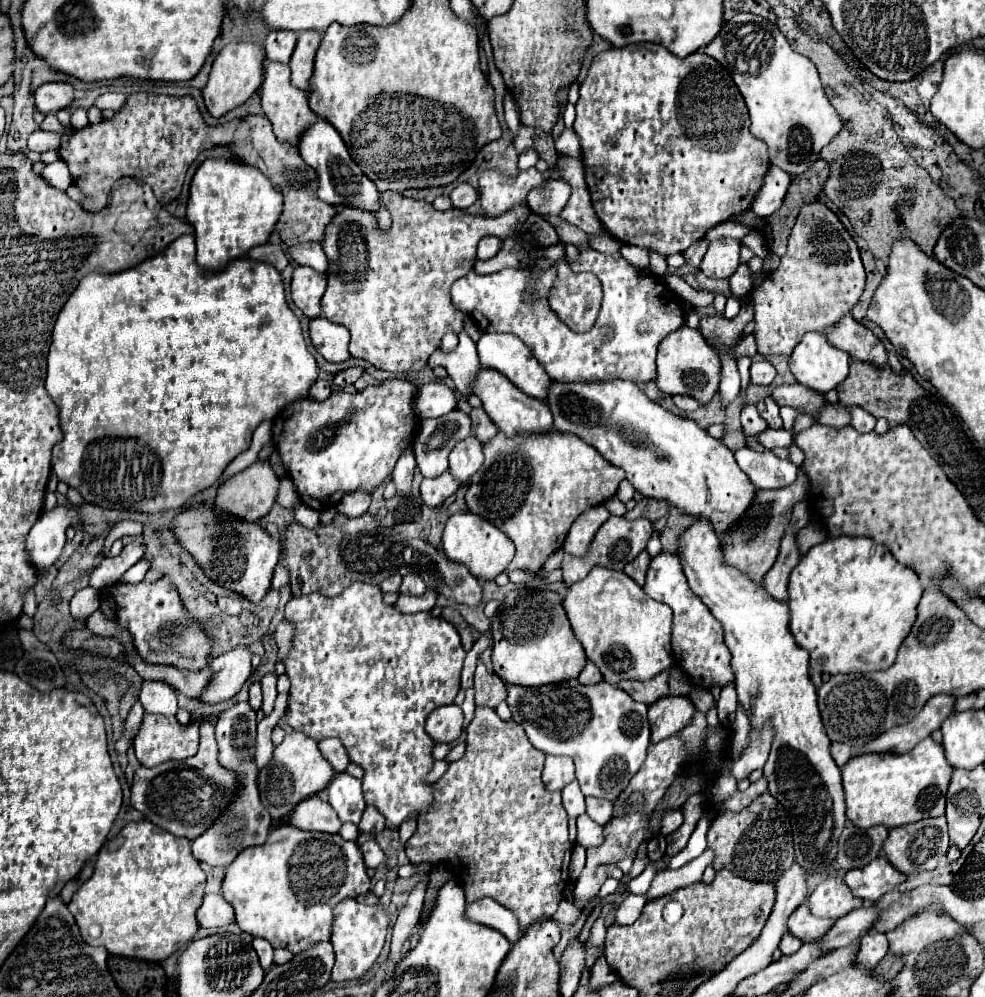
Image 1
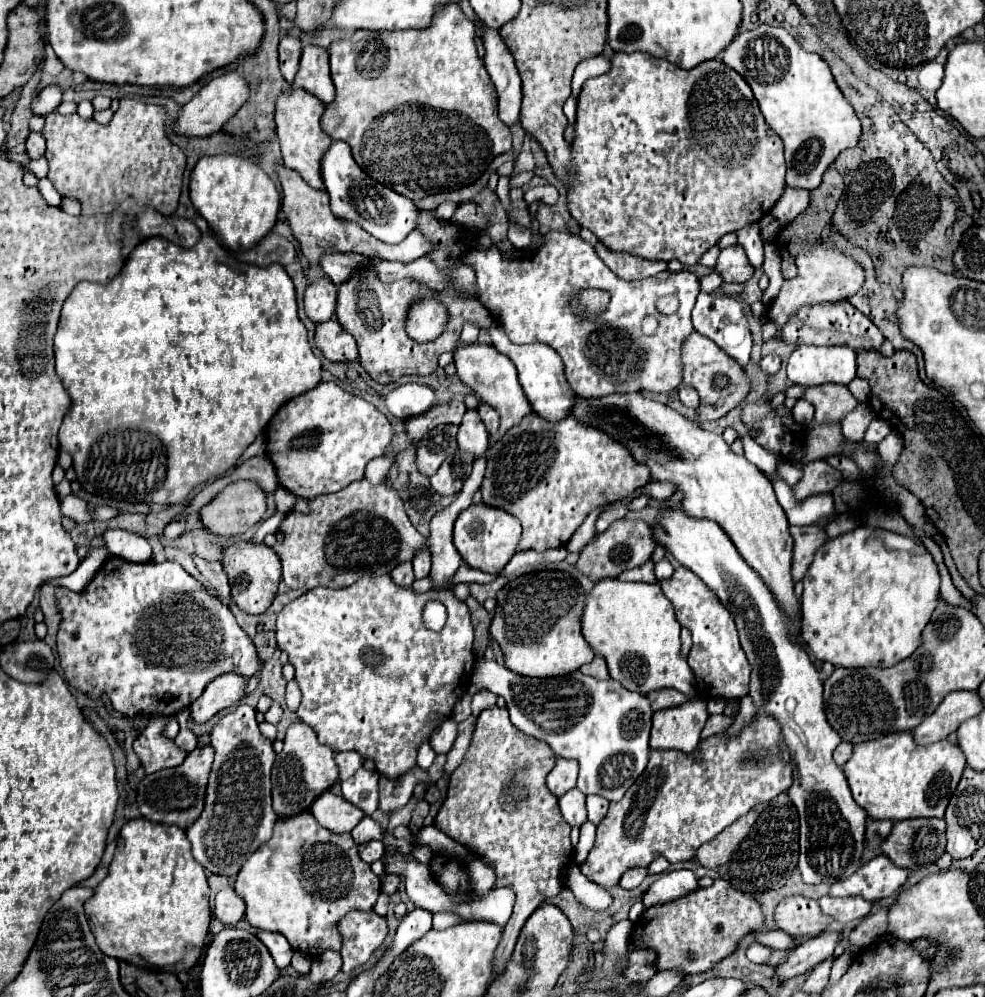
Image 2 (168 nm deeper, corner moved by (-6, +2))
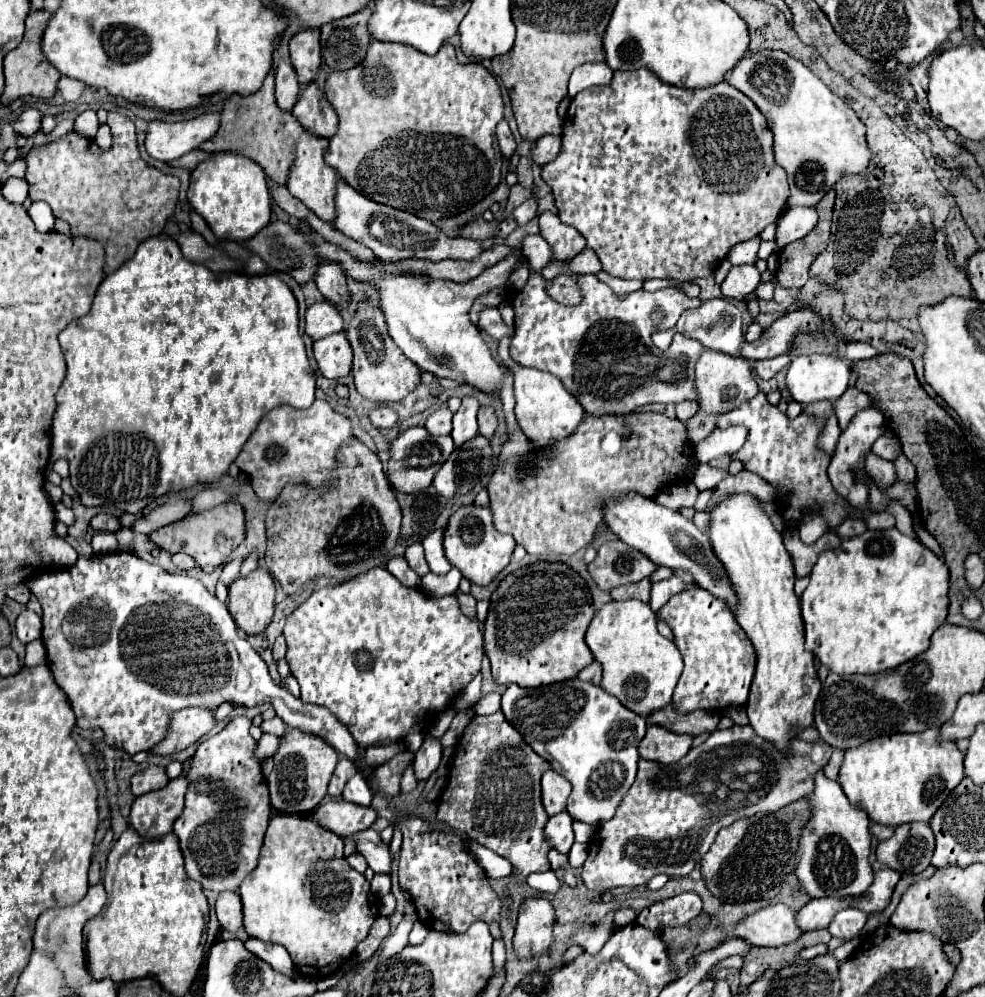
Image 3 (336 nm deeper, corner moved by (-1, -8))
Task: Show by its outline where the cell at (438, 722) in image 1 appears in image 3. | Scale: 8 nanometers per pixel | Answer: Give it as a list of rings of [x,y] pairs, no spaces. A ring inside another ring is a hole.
[[[426,737],[422,747],[418,749],[416,757],[414,757],[414,775],[418,781],[426,781],[440,765],[440,757],[442,757],[442,747],[440,741]]]

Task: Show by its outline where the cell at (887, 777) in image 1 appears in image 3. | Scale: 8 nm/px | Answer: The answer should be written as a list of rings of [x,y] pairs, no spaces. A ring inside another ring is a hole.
[[[932,727],[922,733],[896,733],[896,735],[882,735],[880,739],[870,739],[852,751],[844,751],[844,763],[840,767],[838,783],[842,785],[846,797],[866,809],[868,817],[882,825],[902,825],[912,821],[928,823],[948,793],[964,779],[964,753],[956,747],[956,741],[940,741],[940,729]]]

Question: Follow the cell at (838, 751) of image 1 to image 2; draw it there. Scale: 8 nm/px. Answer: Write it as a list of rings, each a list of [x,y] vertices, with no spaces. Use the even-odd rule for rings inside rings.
[[[841,741],[841,743],[837,745],[837,749],[835,749],[835,753],[833,753],[833,759],[835,759],[835,763],[837,763],[839,767],[843,767],[843,765],[849,761],[851,749],[853,749],[853,745],[849,745],[847,741]]]

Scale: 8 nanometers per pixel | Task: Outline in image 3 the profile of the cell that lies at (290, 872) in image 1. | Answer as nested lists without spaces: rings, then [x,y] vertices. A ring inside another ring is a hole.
[[[274,817],[266,831],[258,867],[238,889],[244,905],[246,933],[254,939],[286,947],[296,971],[314,981],[334,973],[348,961],[380,915],[380,905],[374,905],[378,896],[370,891],[370,883],[344,857],[302,865],[302,843],[326,843],[322,837],[328,835],[312,817]]]

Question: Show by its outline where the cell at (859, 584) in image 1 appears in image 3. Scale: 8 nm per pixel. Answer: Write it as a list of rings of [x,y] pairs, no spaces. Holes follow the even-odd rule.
[[[868,529],[866,533],[844,539],[838,549],[824,551],[810,573],[810,583],[800,597],[806,627],[806,649],[810,649],[822,665],[838,675],[880,673],[896,669],[930,647],[932,633],[948,615],[948,565],[918,539],[892,529]]]

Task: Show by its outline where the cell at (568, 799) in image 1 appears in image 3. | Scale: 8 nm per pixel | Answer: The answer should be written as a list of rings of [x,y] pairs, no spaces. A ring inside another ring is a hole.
[[[566,811],[550,817],[546,827],[544,827],[544,835],[546,835],[548,843],[552,843],[552,849],[556,849],[558,853],[566,855],[570,851],[572,843],[574,843],[572,817]]]

